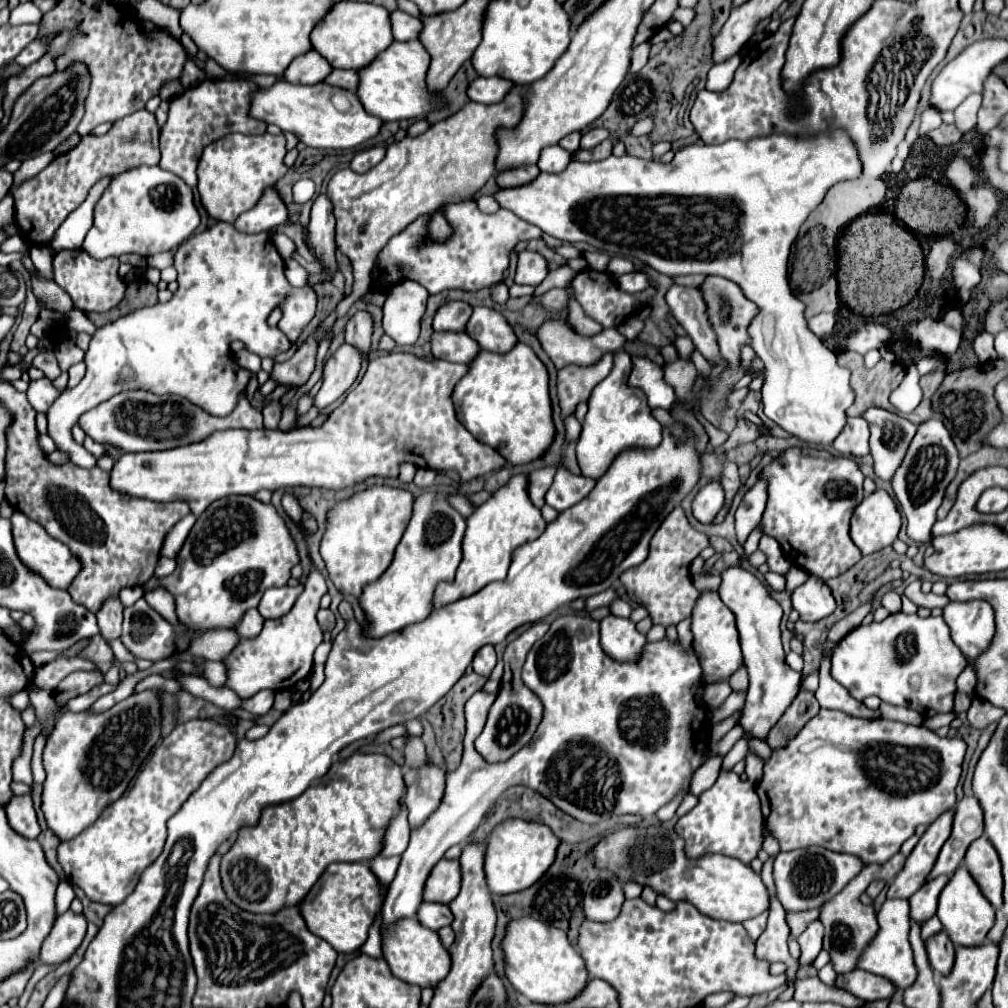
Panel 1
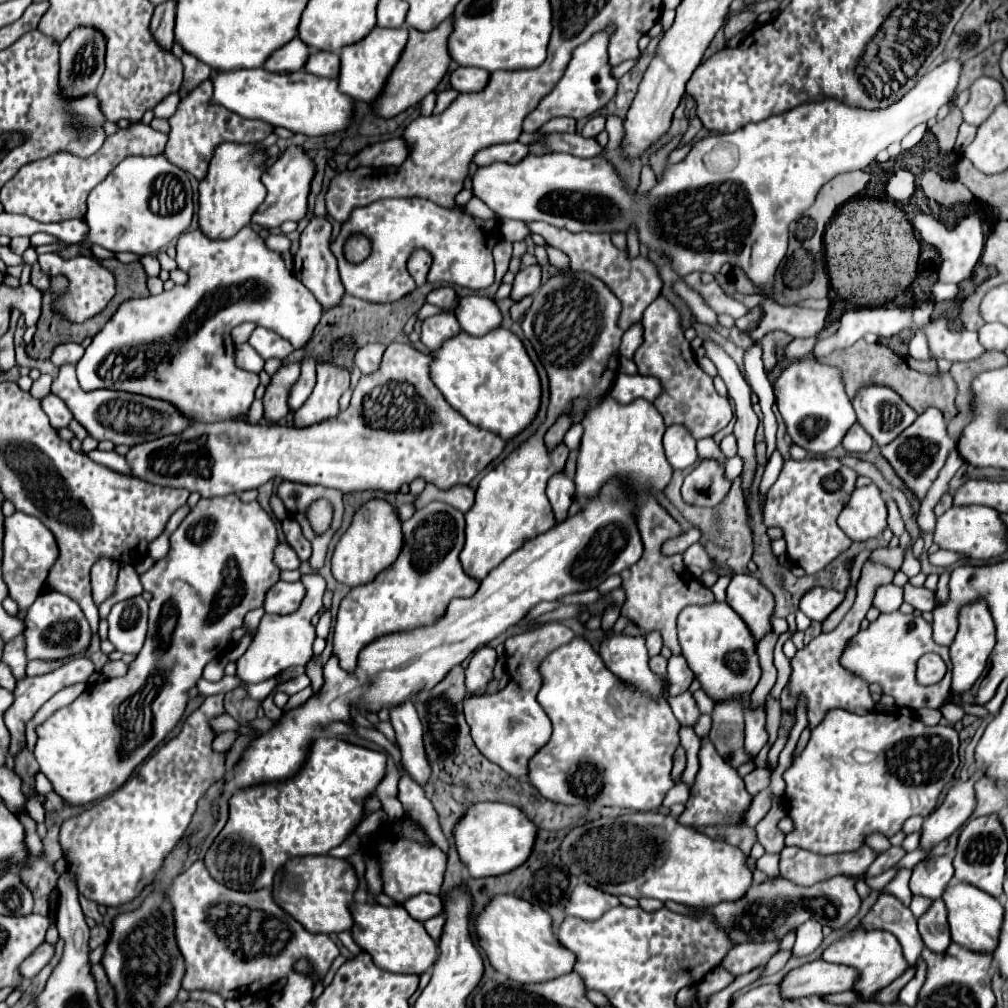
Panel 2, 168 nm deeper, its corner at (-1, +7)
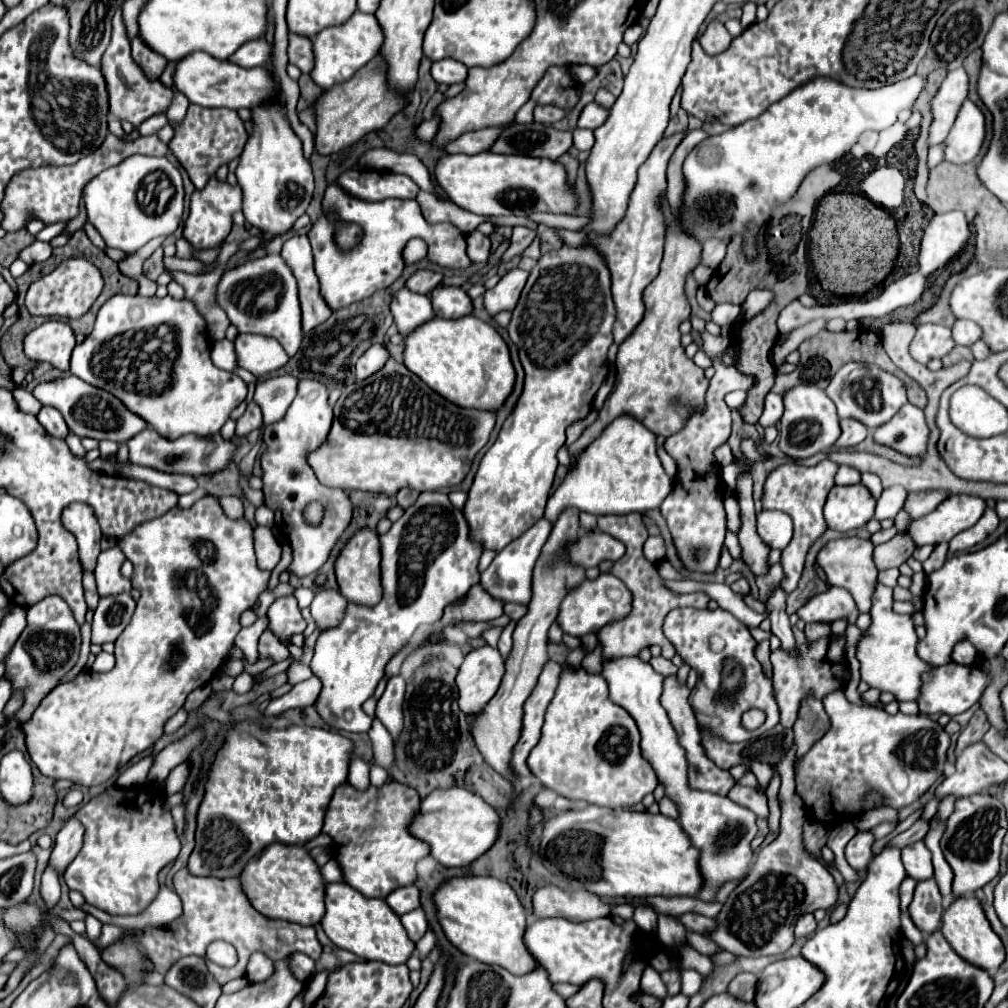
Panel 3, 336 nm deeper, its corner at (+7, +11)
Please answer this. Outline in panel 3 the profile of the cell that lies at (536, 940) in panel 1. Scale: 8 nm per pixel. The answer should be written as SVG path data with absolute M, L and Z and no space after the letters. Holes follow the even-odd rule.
M461 877L447 881L437 893L439 923L447 939L465 955L487 965L499 965L513 975L531 973L537 969L535 957L527 951L525 929L527 917L515 891L495 877Z

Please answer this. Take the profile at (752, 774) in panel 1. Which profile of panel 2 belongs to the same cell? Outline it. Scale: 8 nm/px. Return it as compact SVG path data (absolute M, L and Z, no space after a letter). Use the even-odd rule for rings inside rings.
M711 603L701 607L685 607L677 617L677 635L683 657L687 659L689 669L701 683L701 689L715 699L721 701L739 701L745 717L745 749L751 757L757 757L761 747L767 743L765 729L765 709L763 705L751 707L751 693L761 677L755 637L751 635L745 621L727 605L727 603Z

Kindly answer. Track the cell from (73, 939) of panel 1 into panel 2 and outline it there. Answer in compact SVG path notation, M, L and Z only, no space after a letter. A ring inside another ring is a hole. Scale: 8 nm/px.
M47 943L39 945L39 947L21 963L21 975L23 975L23 979L33 979L33 977L49 963L49 959L53 957L53 951L55 951L55 947L47 945Z

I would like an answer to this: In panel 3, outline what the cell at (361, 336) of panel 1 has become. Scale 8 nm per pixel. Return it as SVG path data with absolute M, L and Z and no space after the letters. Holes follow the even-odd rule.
M373 343L357 361L357 379L365 379L371 373L375 373L377 369L381 369L381 365L385 365L389 353L383 345Z

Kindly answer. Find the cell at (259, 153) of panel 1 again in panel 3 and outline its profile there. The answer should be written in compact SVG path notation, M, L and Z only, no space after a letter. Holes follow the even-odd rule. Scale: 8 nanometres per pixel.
M215 175L209 179L205 189L195 189L191 195L189 217L185 221L183 235L197 249L211 249L225 241L233 225L233 213L241 211L243 205L243 189L239 185L231 185L227 181L219 181Z

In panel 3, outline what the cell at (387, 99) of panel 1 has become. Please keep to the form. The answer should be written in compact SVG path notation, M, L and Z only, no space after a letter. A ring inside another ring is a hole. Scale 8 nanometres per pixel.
M357 11L345 25L337 25L333 29L323 29L313 39L313 53L317 55L317 63L313 67L313 81L323 87L331 89L343 81L349 81L363 65L367 65L383 45L383 29L375 15L367 15Z

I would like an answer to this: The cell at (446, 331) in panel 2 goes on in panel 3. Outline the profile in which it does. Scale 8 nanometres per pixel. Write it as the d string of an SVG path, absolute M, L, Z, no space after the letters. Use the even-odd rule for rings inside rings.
M405 287L401 291L397 291L397 295L393 297L391 309L393 309L393 317L395 317L395 323L397 323L397 329L399 329L399 333L403 337L413 333L423 323L435 319L435 311L433 311L431 299L427 295L413 293L413 291L405 289Z

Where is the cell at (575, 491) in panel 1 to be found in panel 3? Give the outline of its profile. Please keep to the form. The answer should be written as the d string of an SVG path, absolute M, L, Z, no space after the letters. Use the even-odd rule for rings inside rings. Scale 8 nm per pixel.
M543 517L527 533L523 533L517 541L509 543L501 553L497 553L493 563L489 565L489 569L485 569L481 573L481 583L485 585L485 589L489 589L489 593L493 591L495 597L505 597L505 601L515 601L515 603L527 605L533 597L531 573L533 573L533 567L535 567L535 563L541 555L541 549L545 545L545 541L551 535L551 529L553 529L553 523Z

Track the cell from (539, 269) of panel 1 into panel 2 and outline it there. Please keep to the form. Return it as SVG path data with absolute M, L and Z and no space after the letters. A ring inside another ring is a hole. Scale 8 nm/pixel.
M531 265L527 269L521 269L515 275L513 281L513 289L511 289L511 299L513 301L521 301L527 295L533 295L541 285L541 267L539 265Z

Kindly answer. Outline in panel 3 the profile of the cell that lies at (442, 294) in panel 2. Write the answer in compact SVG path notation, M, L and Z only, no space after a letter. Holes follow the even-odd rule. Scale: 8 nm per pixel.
M417 271L415 275L411 275L407 279L407 289L411 289L413 293L431 293L439 283L441 283L443 275L441 273L433 273L433 271Z

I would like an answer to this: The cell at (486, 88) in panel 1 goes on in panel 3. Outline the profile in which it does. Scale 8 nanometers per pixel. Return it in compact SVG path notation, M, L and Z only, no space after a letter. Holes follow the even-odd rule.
M445 59L445 61L435 61L431 67L431 75L437 83L453 85L453 83L463 83L467 79L467 67L461 65L461 61Z

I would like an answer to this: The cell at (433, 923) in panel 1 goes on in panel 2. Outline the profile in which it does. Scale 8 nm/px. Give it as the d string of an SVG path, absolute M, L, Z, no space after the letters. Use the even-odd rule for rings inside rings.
M419 893L417 897L409 897L409 901L405 901L403 907L417 921L427 921L427 917L431 919L443 911L441 899L431 893Z

